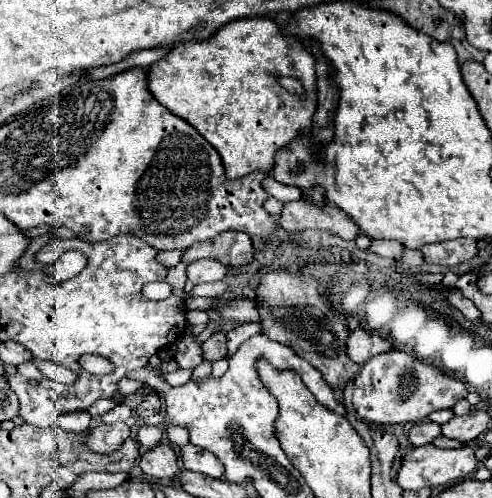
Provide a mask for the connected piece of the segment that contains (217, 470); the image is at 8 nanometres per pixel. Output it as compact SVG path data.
M189 443L189 445L181 447L181 459L183 459L185 469L189 469L189 471L199 471L203 475L217 477L217 479L223 477L223 463L215 457L215 453L207 451L207 449L199 449Z

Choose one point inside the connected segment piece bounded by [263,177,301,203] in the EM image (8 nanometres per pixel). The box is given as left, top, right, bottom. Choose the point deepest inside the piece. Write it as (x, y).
(284, 193)

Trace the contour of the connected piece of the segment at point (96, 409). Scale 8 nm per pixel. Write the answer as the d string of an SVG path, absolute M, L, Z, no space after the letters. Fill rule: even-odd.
M99 399L99 401L95 401L95 403L87 409L87 413L89 413L93 419L99 419L103 413L107 413L109 409L113 409L115 405L117 405L115 399Z

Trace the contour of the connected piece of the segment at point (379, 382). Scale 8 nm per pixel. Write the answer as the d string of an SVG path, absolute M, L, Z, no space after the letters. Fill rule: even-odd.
M391 349L387 353L371 357L359 375L355 377L355 391L353 391L353 405L361 419L373 423L419 423L429 413L441 409L453 409L455 403L465 399L469 389L463 381L455 375L443 373L433 365L421 363L419 359L411 357L411 353ZM401 377L409 377L409 385L399 389Z

